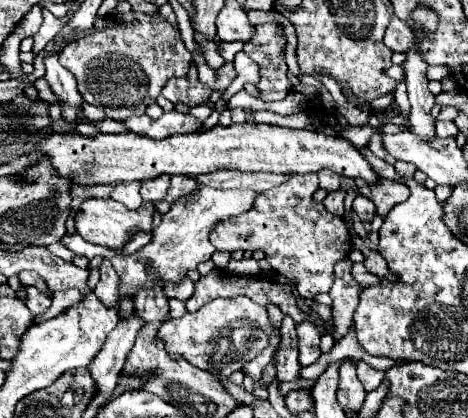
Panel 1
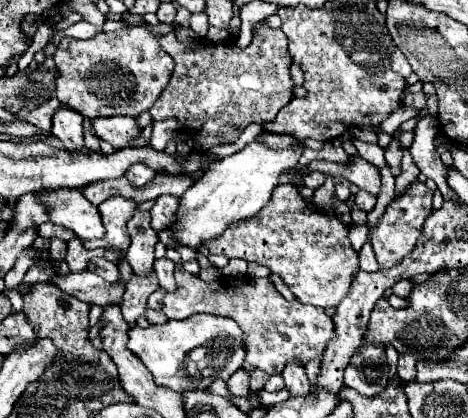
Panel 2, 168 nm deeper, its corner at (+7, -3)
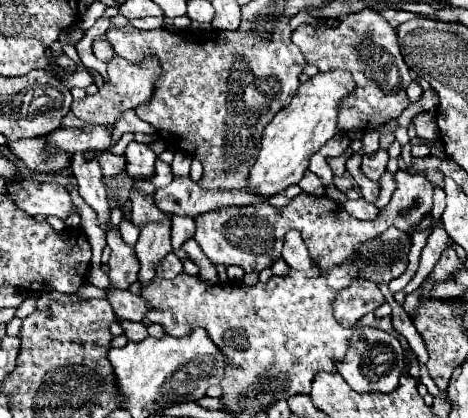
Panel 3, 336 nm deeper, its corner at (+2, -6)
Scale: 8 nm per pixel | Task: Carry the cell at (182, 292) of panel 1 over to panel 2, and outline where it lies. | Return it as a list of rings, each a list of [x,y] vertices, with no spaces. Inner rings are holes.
[[[166,257],[162,259],[156,259],[156,267],[154,267],[154,273],[158,277],[158,283],[160,283],[160,289],[168,291],[168,293],[174,293],[176,291],[176,281],[174,281],[174,263]]]

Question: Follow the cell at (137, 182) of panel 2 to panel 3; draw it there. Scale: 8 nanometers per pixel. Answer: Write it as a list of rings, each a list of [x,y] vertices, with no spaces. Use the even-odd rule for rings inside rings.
[[[133,140],[127,146],[125,158],[127,158],[127,174],[131,178],[143,178],[143,180],[147,180],[149,176],[153,176],[157,154],[147,144],[141,144],[141,142]]]

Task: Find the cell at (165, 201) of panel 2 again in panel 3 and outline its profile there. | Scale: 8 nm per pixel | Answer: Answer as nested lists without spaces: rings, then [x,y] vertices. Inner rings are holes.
[[[173,216],[173,234],[171,234],[173,248],[179,250],[193,236],[195,236],[195,220],[189,216]]]

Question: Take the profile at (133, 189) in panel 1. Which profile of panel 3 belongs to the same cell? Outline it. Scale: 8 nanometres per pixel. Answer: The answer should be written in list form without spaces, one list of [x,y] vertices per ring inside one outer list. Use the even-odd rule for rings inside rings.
[[[111,228],[107,234],[107,244],[111,246],[111,258],[109,258],[109,282],[113,288],[127,290],[133,282],[137,282],[139,274],[139,260],[135,256],[135,250],[127,246],[121,238],[121,234]]]

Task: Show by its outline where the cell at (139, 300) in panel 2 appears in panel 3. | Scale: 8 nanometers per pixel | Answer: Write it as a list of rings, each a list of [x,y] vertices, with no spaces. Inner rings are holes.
[[[169,214],[161,222],[147,222],[141,228],[141,236],[135,246],[137,258],[141,262],[141,270],[139,270],[141,284],[155,278],[153,266],[157,266],[157,262],[171,250],[173,248],[171,248],[171,216]]]

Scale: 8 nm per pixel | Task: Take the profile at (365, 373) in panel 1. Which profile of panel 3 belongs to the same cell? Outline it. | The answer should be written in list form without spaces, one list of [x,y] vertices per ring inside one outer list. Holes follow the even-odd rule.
[[[357,326],[349,338],[349,350],[343,360],[335,358],[337,372],[349,382],[349,386],[361,394],[365,392],[389,392],[397,386],[397,380],[403,370],[403,348],[399,340],[379,328]]]

